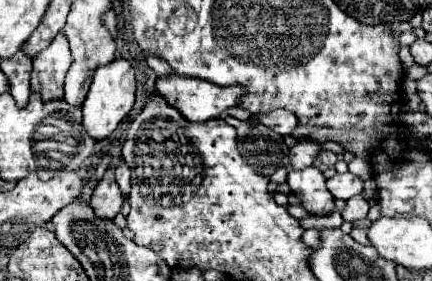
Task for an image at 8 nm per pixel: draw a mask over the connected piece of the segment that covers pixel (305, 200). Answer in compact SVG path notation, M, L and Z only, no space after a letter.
M310 166L304 170L290 170L288 184L298 196L300 206L310 216L328 216L334 212L334 198L328 192L326 180L318 168Z

